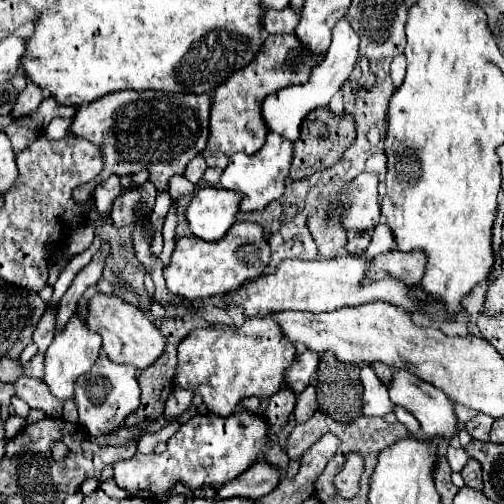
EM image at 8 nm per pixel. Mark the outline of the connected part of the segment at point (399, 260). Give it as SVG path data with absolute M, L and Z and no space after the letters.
M391 251L375 257L373 267L369 271L369 279L381 279L381 275L395 275L403 279L409 287L417 287L423 279L427 265L425 251Z

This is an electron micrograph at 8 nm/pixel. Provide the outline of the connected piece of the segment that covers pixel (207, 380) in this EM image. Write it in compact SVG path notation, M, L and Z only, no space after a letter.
M271 315L247 317L241 327L207 327L191 331L179 343L179 371L175 383L201 395L207 409L227 417L247 397L271 397L285 383L285 371L295 363L293 343L283 339L279 325Z

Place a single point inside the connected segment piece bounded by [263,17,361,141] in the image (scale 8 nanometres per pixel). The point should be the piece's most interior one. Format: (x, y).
(284, 111)

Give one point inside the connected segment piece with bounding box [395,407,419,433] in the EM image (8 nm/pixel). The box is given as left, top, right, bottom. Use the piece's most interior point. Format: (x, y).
(405, 417)

